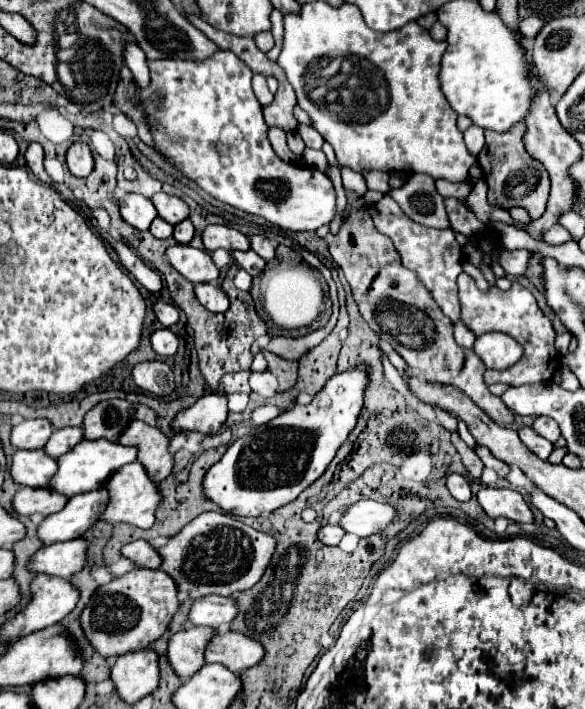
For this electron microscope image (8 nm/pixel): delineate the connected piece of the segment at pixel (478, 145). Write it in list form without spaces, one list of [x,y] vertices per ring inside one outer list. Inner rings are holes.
[[[471,125],[463,135],[465,135],[465,143],[467,143],[469,151],[471,151],[473,155],[479,155],[479,151],[483,149],[483,143],[485,143],[485,139],[483,139],[483,131],[481,131],[479,127]]]

